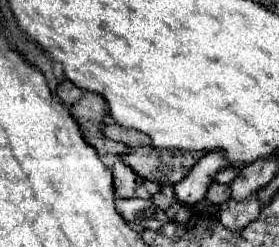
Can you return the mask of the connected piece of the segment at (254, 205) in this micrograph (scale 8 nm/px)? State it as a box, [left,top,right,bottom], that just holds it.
[218,194,262,230]

